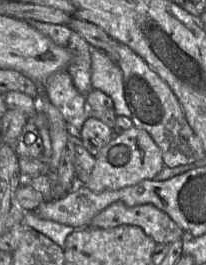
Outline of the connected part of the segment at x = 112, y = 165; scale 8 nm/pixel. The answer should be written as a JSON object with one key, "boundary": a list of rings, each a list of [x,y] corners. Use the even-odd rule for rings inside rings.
{"boundary":[[[136,126],[114,135],[95,156],[95,161],[91,177],[85,185],[94,192],[119,190],[142,180],[153,180],[165,166],[159,146],[146,130]]]}

